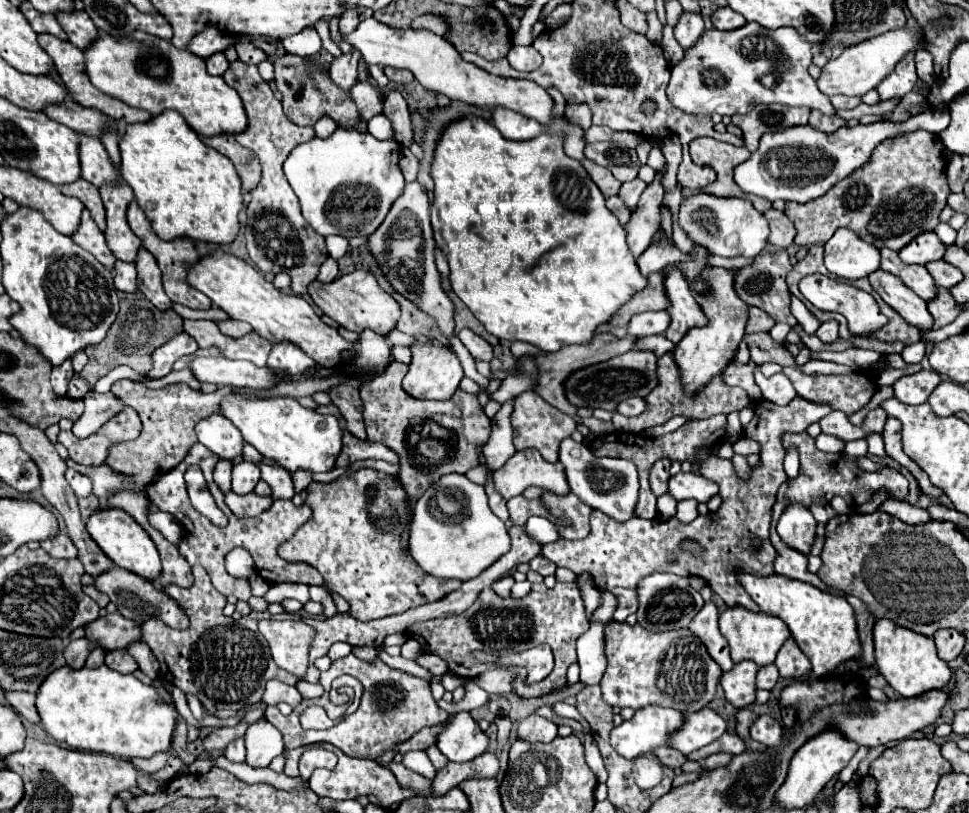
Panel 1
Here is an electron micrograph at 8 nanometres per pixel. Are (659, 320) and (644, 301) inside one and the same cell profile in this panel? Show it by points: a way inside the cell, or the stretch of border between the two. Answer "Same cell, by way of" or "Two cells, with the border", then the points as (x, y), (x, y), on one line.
Two cells, with the border (627, 327), (629, 325), (629, 322), (631, 321), (631, 318), (634, 315), (637, 315), (638, 313), (667, 310)

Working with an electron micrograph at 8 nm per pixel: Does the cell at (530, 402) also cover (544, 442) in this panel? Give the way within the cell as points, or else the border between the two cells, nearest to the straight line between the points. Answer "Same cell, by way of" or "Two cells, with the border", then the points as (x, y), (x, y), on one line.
Same cell, by way of (541, 432)

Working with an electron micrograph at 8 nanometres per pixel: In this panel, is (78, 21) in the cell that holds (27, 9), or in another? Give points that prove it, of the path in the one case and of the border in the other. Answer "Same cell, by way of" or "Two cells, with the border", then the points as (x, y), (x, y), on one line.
Two cells, with the border (56, 16), (58, 18), (60, 25), (63, 27), (64, 31), (66, 31), (68, 35), (68, 41)

